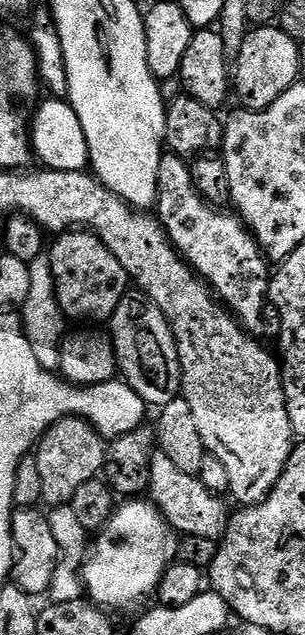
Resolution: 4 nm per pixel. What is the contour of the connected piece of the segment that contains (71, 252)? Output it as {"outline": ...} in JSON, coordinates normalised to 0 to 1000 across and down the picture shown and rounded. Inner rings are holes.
{"outline":[[[220,364],[187,369],[174,380],[157,403],[207,501],[357,507],[420,461],[420,438],[407,420],[393,420],[393,408],[380,408],[380,402],[367,402],[367,395],[354,395],[302,364]]]}

